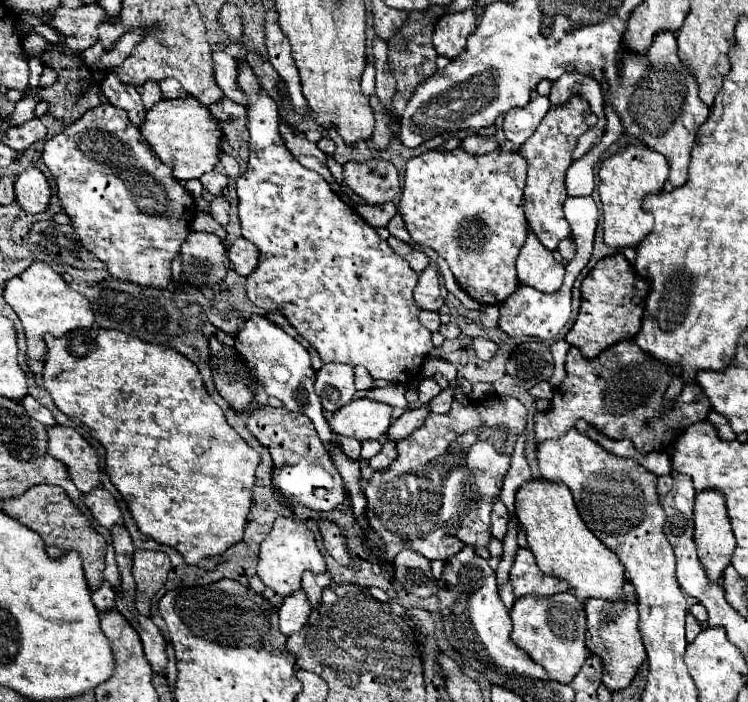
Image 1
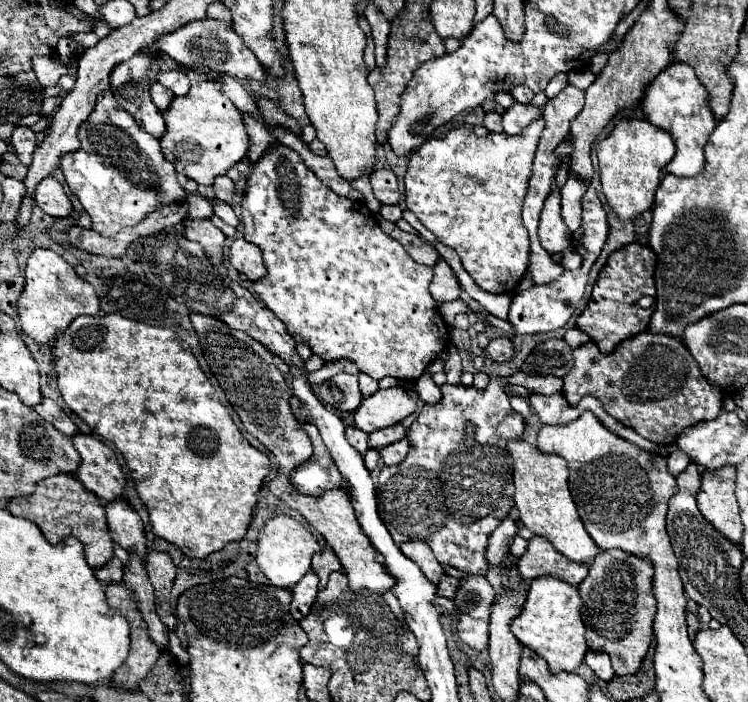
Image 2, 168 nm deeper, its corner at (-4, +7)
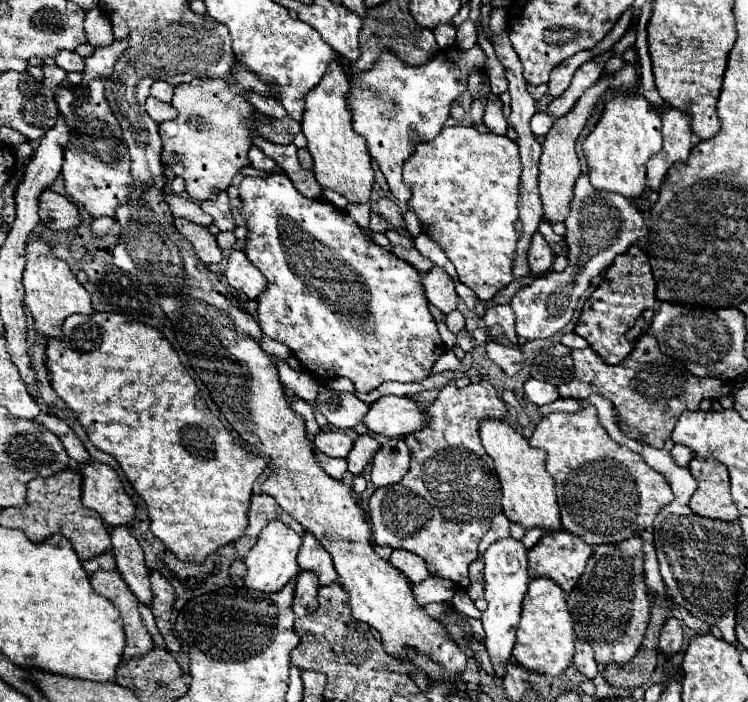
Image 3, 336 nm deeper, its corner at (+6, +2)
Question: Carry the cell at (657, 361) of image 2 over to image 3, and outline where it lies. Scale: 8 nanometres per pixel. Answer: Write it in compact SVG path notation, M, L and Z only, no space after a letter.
M642 334L634 350L616 366L610 366L600 360L592 348L572 350L574 360L574 378L570 384L558 388L562 398L584 400L592 394L600 394L614 404L618 428L634 440L640 440L652 448L662 448L670 438L674 424L680 414L686 410L698 410L704 398L720 398L730 392L730 386L718 378L698 378L672 356L664 354L658 348L658 342L652 334Z

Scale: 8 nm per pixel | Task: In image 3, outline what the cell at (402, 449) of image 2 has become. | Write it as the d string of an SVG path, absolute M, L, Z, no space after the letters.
M402 438L388 440L372 460L372 482L374 486L388 486L398 482L410 466L410 450Z

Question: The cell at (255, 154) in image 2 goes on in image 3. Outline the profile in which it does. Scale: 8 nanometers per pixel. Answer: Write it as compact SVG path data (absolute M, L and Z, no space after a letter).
M252 146L250 152L248 152L248 158L250 158L250 166L258 168L258 170L264 170L264 172L272 172L272 170L280 170L276 166L276 162L272 162L260 148Z

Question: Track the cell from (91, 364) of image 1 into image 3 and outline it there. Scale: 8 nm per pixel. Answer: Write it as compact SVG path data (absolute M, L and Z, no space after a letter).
M96 312L90 316L84 314L74 314L68 316L64 326L62 326L62 340L48 340L46 346L46 368L50 374L50 384L56 390L56 394L66 402L66 406L76 414L76 418L80 420L80 424L84 426L90 442L100 448L102 452L108 452L116 458L116 462L120 464L120 468L124 470L126 478L130 480L132 488L138 492L138 496L146 502L148 506L148 516L150 516L150 532L160 538L164 542L164 546L168 550L172 550L178 560L182 562L194 562L194 564L202 564L206 560L208 554L216 552L220 546L230 544L234 540L238 540L246 526L248 526L248 506L250 506L250 496L252 496L252 486L256 482L256 478L266 470L266 460L254 452L244 450L238 442L234 442L234 438L230 436L230 432L224 428L224 424L208 410L206 400L202 398L196 382L192 380L192 376L186 372L186 368L180 364L180 358L176 354L176 350L170 346L170 342L164 338L164 334L156 328L150 328L146 324L140 322L132 322L120 314L106 314L106 312Z

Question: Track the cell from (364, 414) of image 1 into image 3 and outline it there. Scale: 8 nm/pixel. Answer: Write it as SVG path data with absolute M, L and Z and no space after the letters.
M382 396L370 406L362 422L374 434L396 438L420 430L420 426L426 424L426 416L424 408L418 406L412 398Z

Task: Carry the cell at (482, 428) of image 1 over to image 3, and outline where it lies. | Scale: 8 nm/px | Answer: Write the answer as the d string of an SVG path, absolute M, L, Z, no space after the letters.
M488 382L470 384L466 388L456 388L454 384L448 384L426 408L426 414L428 426L404 436L404 442L412 452L408 474L396 484L376 488L370 496L368 512L374 524L374 538L378 544L404 548L418 554L426 560L432 576L452 580L456 586L466 590L470 586L468 566L478 556L478 542L488 532L494 516L502 512L502 486L494 470L494 460L480 444L478 426L482 420L506 420L508 408L502 398L498 398L496 388Z

